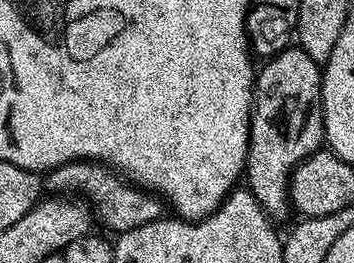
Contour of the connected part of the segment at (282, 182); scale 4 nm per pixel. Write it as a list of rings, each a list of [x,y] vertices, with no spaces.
[[[300,48],[281,50],[256,71],[253,116],[249,119],[249,151],[244,177],[247,188],[274,220],[291,214],[289,178],[293,167],[307,160],[325,142],[325,117],[321,107],[322,67]]]

